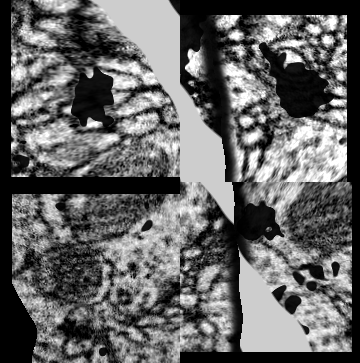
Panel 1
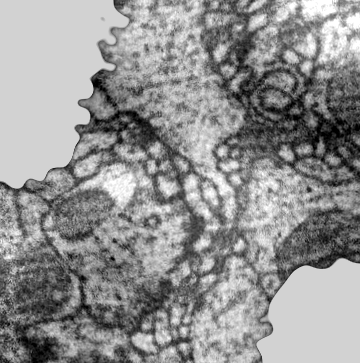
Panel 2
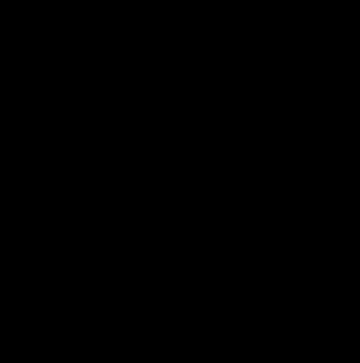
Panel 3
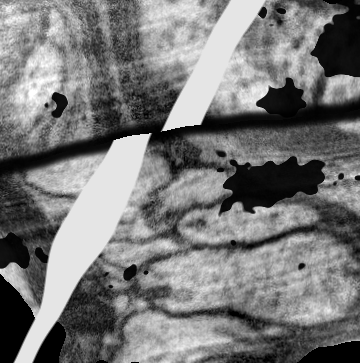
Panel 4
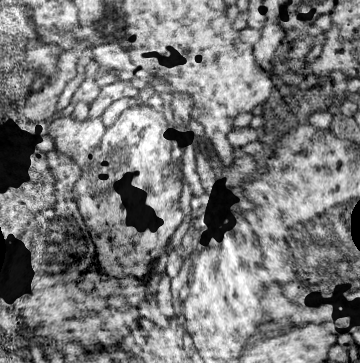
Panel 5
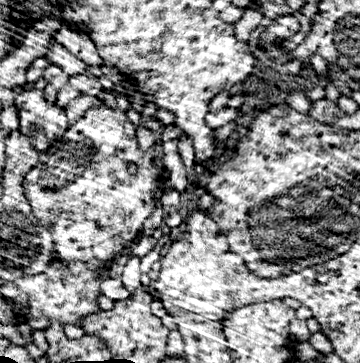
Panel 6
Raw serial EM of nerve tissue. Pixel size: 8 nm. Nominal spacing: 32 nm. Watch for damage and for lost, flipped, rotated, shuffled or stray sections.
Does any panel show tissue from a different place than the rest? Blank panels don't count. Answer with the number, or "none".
4

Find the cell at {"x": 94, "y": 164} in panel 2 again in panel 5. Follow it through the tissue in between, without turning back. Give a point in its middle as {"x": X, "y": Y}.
{"x": 113, "y": 112}

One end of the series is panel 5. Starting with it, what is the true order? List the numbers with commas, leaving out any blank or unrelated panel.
5, 6, 2, 1

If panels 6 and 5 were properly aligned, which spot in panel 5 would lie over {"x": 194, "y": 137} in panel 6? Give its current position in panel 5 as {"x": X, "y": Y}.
{"x": 221, "y": 152}

